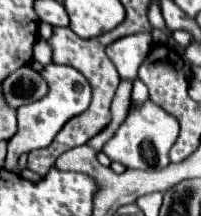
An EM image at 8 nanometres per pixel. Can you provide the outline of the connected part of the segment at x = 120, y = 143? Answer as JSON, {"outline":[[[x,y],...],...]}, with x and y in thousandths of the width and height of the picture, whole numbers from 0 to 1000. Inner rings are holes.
{"outline":[[[731,463],[701,491],[672,491],[642,509],[622,565],[572,602],[562,639],[542,639],[512,676],[512,704],[572,741],[602,750],[632,778],[771,778],[791,759],[841,759],[841,694],[871,667],[891,620],[891,565],[871,537],[821,519],[771,472]],[[697,694],[751,694],[701,704]]]}

